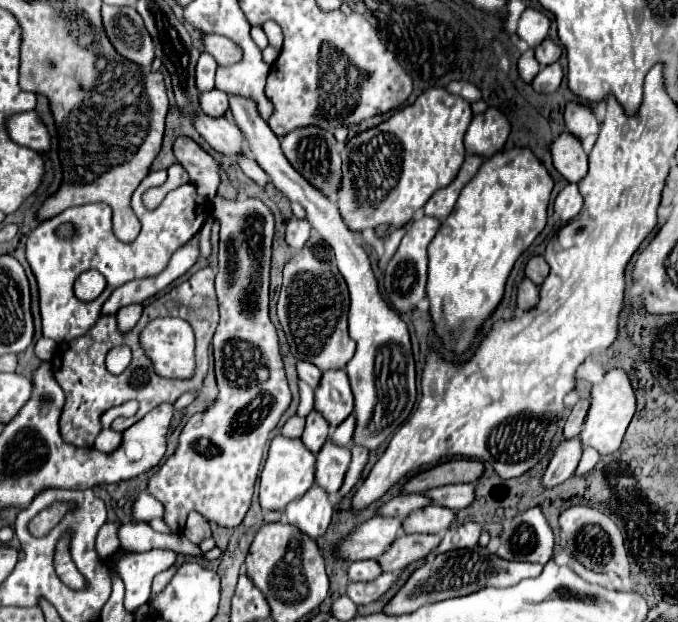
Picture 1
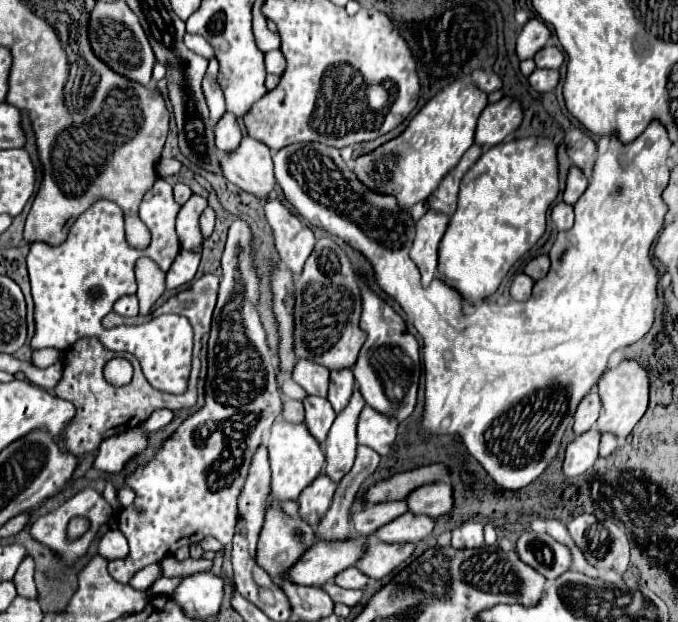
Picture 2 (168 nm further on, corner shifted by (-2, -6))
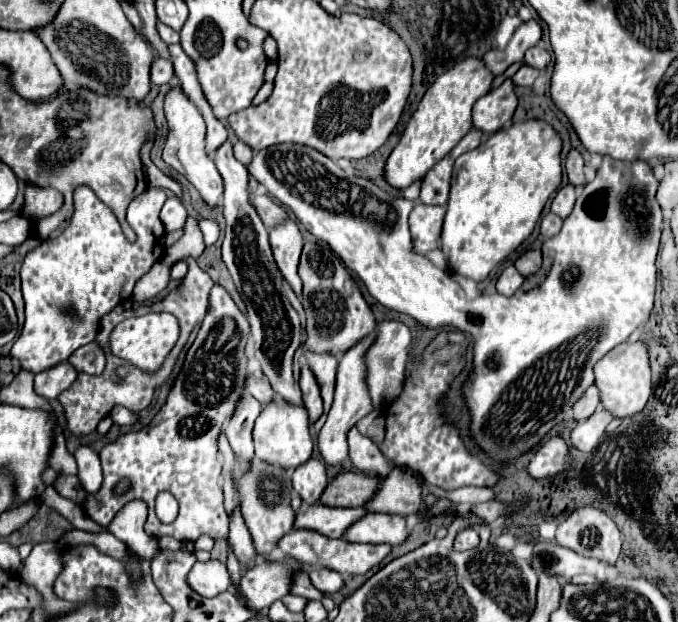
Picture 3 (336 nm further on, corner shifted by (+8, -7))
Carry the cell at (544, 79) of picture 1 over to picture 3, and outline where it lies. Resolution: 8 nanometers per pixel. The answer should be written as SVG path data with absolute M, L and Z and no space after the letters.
M522 64L520 70L512 76L512 82L516 86L532 86L536 78L538 78L538 70L532 68L532 66L528 66L528 64Z

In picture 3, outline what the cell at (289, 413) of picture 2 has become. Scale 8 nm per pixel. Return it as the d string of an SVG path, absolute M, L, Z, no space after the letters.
M248 374L248 378L246 378L246 388L248 388L248 392L254 396L254 398L258 398L262 404L266 404L268 400L274 400L274 390L272 390L272 386L270 386L270 382L266 380L266 378L260 378L260 380L256 380L252 374Z

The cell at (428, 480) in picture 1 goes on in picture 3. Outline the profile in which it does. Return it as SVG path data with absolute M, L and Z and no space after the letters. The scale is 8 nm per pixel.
M340 472L320 496L320 502L334 508L364 506L378 488L380 478L362 472Z

